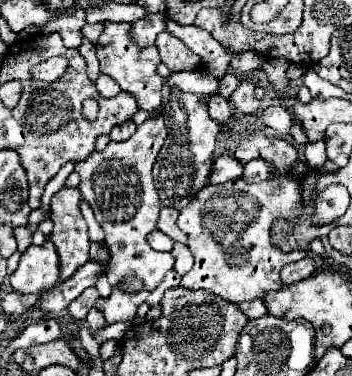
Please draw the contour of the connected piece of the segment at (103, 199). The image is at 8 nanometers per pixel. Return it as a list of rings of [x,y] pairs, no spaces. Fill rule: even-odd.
[[[162,116],[146,120],[136,132],[124,142],[110,142],[106,150],[92,152],[86,160],[76,164],[76,172],[80,174],[80,192],[82,198],[94,210],[94,216],[102,230],[106,232],[106,246],[110,248],[110,262],[108,262],[108,280],[112,284],[112,294],[108,300],[98,300],[100,310],[106,316],[108,324],[114,322],[130,322],[134,320],[138,306],[146,302],[148,294],[160,284],[164,274],[172,270],[174,260],[168,252],[156,252],[148,246],[146,236],[156,230],[158,214],[162,202],[152,188],[152,166],[156,156],[166,140],[166,126]],[[128,276],[136,276],[142,280],[140,292],[126,292],[120,290],[120,282]]]

